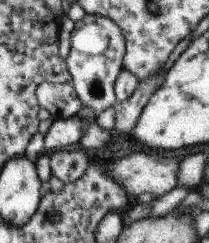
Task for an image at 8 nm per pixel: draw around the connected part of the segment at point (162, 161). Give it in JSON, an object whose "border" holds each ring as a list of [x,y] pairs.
{"border":[[[131,152],[123,158],[108,158],[106,160],[106,168],[109,176],[115,178],[115,182],[121,184],[121,188],[125,190],[127,197],[133,201],[141,193],[149,193],[153,197],[161,196],[175,188],[177,179],[178,165],[181,162],[174,156],[165,157],[159,154],[145,154],[145,152]]]}

